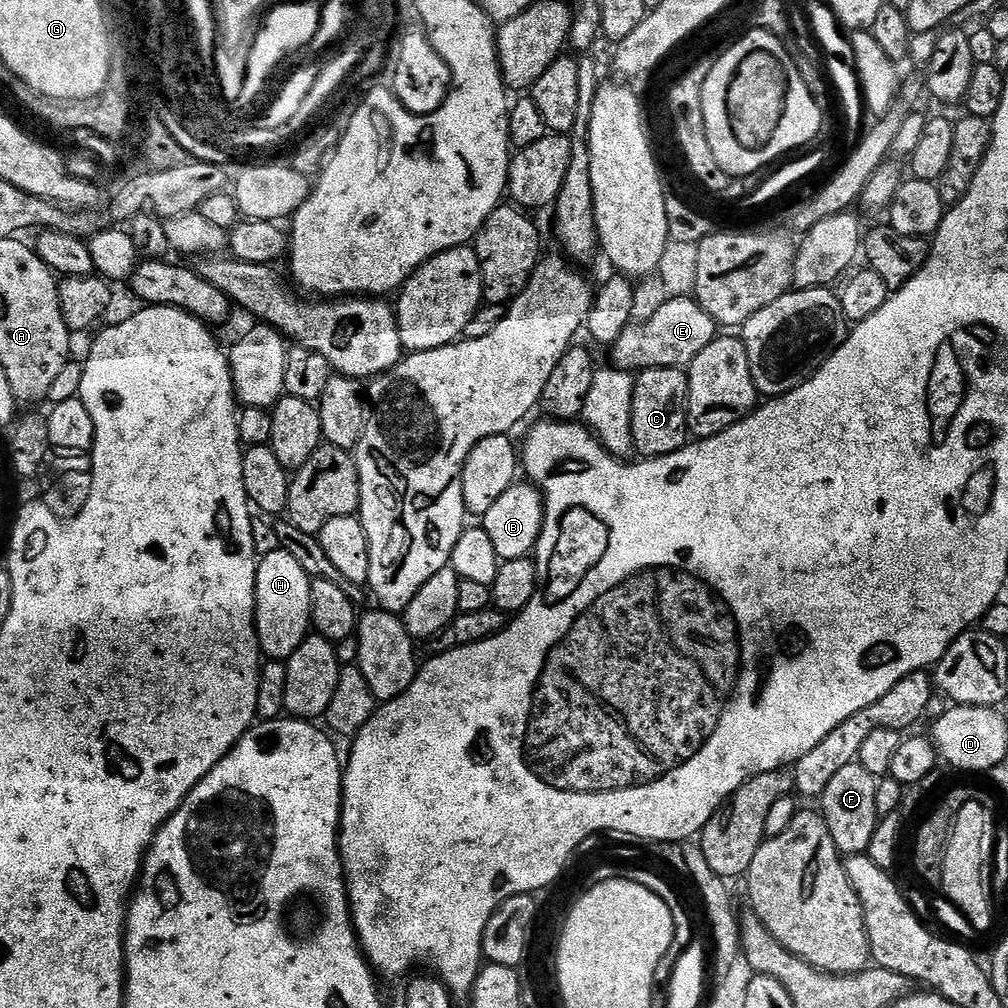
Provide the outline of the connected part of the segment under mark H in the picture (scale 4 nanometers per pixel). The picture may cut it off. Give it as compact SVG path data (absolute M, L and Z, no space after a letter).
M283 550L259 557L256 566L256 637L268 660L288 661L310 634L312 582L294 556Z

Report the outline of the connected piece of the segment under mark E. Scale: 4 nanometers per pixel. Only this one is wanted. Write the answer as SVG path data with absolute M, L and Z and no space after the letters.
M673 295L654 314L654 318L629 324L626 330L611 345L611 363L623 372L639 374L645 368L683 368L714 342L718 335L718 325L706 310L691 295Z

